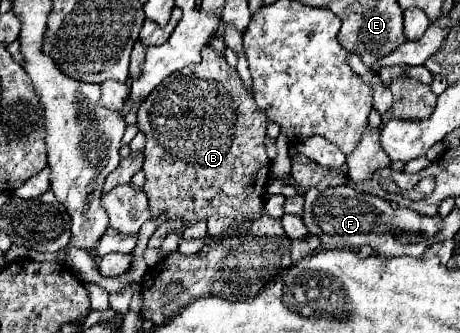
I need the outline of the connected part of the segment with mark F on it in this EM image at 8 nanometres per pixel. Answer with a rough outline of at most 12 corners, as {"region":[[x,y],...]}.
{"region":[[348,186],[308,190],[322,248],[420,258],[442,218]]}

